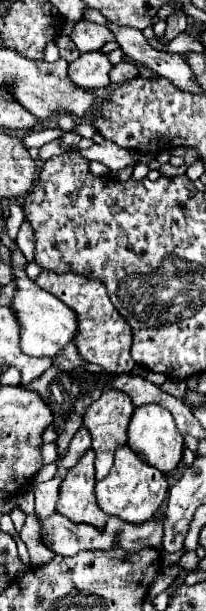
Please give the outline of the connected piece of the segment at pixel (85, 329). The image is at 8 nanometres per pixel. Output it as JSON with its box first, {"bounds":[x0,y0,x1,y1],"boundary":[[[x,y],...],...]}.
{"bounds":[35,270,135,374],"boundary":[[[43,270],[35,280],[43,290],[51,292],[59,300],[63,300],[73,312],[77,312],[77,332],[73,344],[77,346],[77,352],[81,358],[85,358],[91,364],[101,366],[109,374],[121,374],[131,372],[135,366],[131,358],[131,328],[121,318],[121,314],[111,304],[105,284],[101,280],[91,280],[79,274],[55,274],[49,270]]]}

